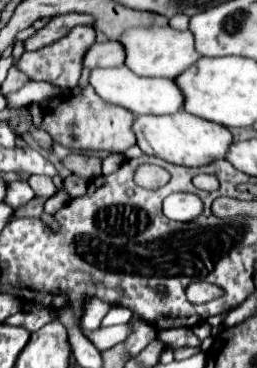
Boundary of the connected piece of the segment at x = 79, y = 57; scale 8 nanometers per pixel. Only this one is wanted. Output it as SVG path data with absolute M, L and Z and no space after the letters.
M81 25L81 27L73 27L73 31L69 31L69 35L65 35L63 39L59 39L57 43L51 43L49 47L31 51L31 53L23 53L23 57L17 61L17 67L29 75L29 79L33 81L51 81L59 87L77 87L81 69L83 69L83 55L85 51L93 45L95 41L95 29L91 25Z

